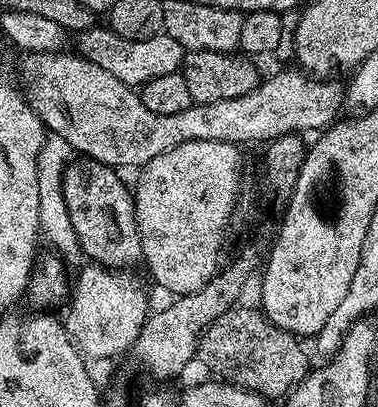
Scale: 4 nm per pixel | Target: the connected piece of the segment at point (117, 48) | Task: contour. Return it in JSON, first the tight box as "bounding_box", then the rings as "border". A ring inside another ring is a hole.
{"bounding_box":[75,25,186,89],"border":[[[93,25],[86,31],[77,32],[75,39],[75,50],[81,56],[133,89],[144,86],[154,77],[166,76],[167,73],[174,73],[183,68],[186,49],[180,41],[175,41],[174,37],[164,32],[155,34],[154,37],[134,40],[122,37],[109,26]]]}

